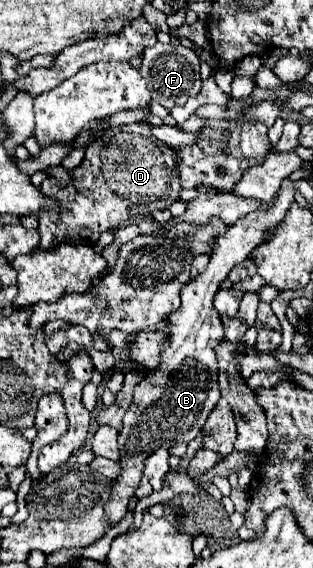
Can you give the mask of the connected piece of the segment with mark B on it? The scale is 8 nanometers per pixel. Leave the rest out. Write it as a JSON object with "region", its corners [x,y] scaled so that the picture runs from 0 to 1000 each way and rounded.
{"region":[[[907,317],[882,356],[850,373],[812,373],[741,394],[722,412],[690,419],[658,475],[581,507],[581,539],[575,546],[537,556],[530,585],[543,588],[543,599],[518,616],[518,637],[492,651],[492,658],[466,662],[454,673],[435,676],[428,704],[396,729],[396,754],[383,757],[377,768],[390,838],[377,842],[351,884],[339,891],[339,908],[358,923],[377,923],[403,908],[409,880],[428,873],[447,852],[460,810],[505,789],[550,789],[562,782],[601,782],[607,775],[620,775],[645,757],[671,722],[703,704],[703,683],[690,673],[696,641],[684,609],[703,599],[716,599],[716,577],[677,535],[684,518],[696,514],[696,500],[728,486],[728,479],[760,461],[792,454],[818,433],[837,430],[843,412],[863,401],[901,391],[927,359],[939,356],[939,338],[946,338],[939,324],[927,317]]]}

